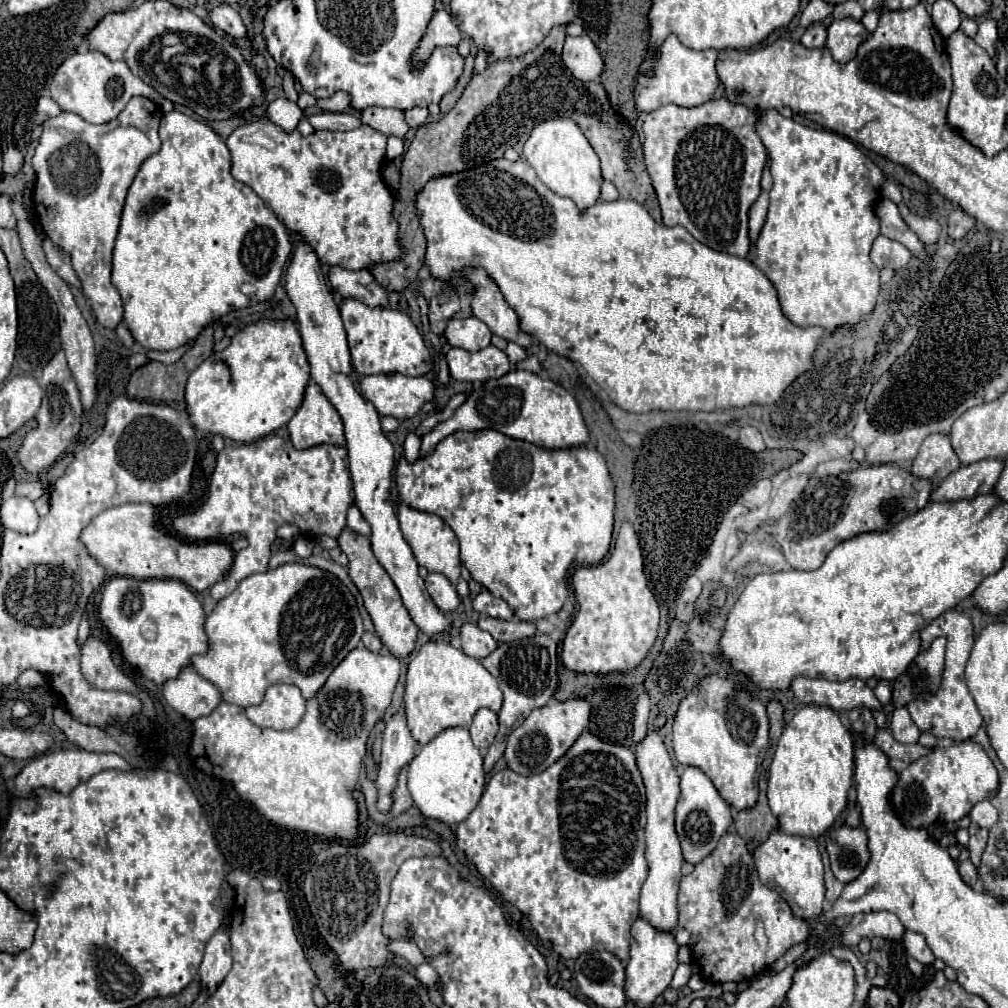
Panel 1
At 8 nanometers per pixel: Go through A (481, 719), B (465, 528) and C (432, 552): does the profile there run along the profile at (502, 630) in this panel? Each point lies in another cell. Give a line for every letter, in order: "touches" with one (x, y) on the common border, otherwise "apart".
A: apart
B: touches (524, 620)
C: apart

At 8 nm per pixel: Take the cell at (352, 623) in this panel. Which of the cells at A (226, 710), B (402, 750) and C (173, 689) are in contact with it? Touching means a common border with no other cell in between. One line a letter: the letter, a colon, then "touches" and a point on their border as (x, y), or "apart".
A: touches (331, 673)
B: apart
C: touches (209, 681)

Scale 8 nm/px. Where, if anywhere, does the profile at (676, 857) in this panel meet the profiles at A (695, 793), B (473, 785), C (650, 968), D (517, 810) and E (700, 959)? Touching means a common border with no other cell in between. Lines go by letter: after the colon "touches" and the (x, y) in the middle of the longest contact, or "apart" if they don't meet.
A: touches (674, 818)
B: apart
C: touches (654, 926)
D: touches (644, 829)
E: touches (676, 902)

